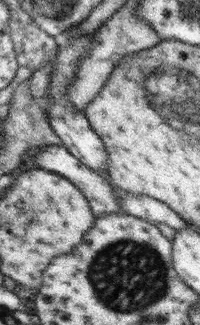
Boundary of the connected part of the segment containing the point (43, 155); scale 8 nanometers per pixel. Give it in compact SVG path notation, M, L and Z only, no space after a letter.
M63 145L41 146L37 153L30 157L30 163L34 169L57 173L79 187L96 218L105 213L123 213L116 186L106 183L101 175L86 167Z

